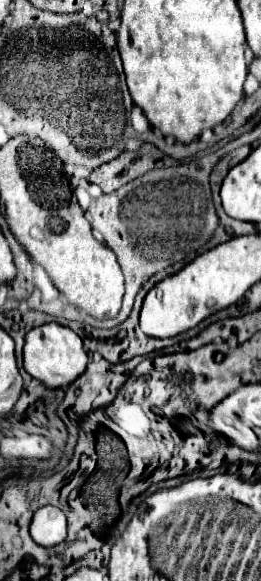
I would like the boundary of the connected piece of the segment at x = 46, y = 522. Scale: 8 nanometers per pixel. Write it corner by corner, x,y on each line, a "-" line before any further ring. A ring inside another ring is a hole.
44,506
44,508
36,510
36,514
32,518
30,534
32,534
34,542
38,542
44,548
64,542
64,538
66,538
64,512
54,508
54,506

